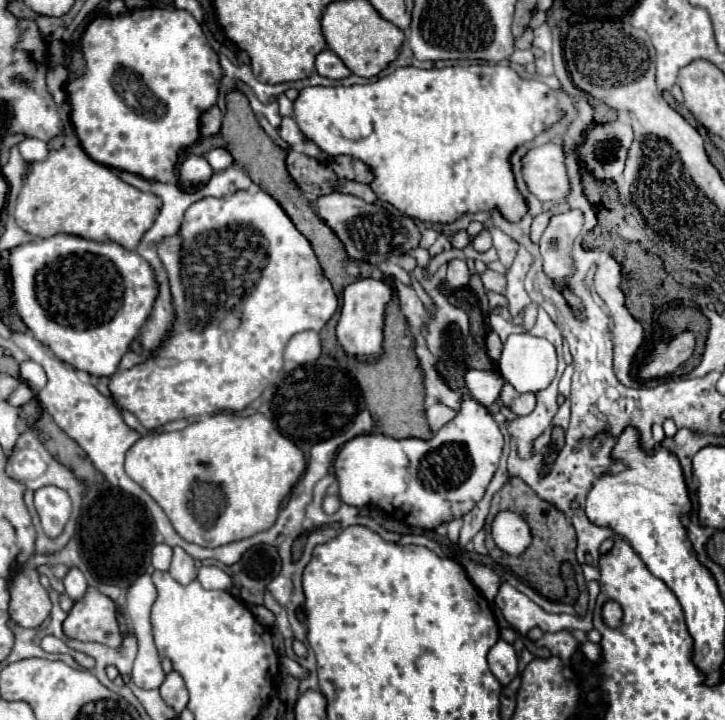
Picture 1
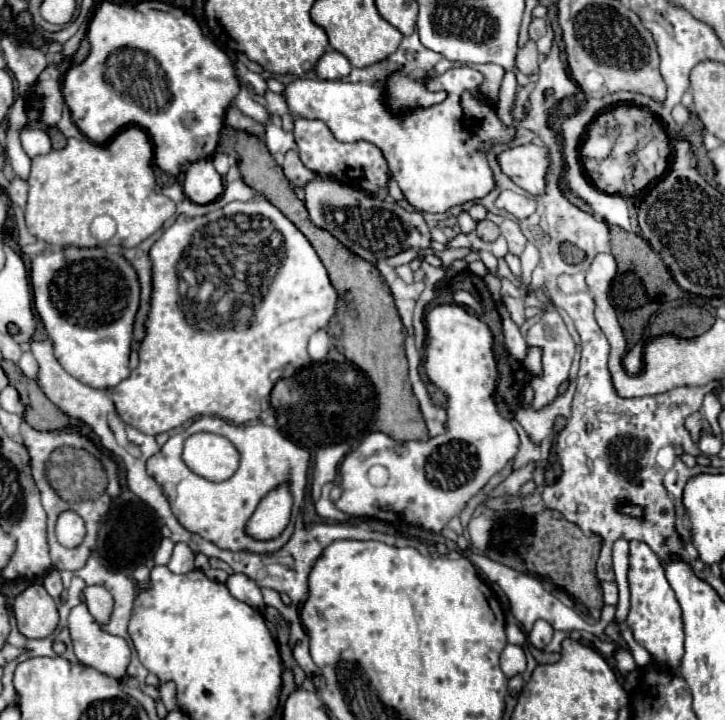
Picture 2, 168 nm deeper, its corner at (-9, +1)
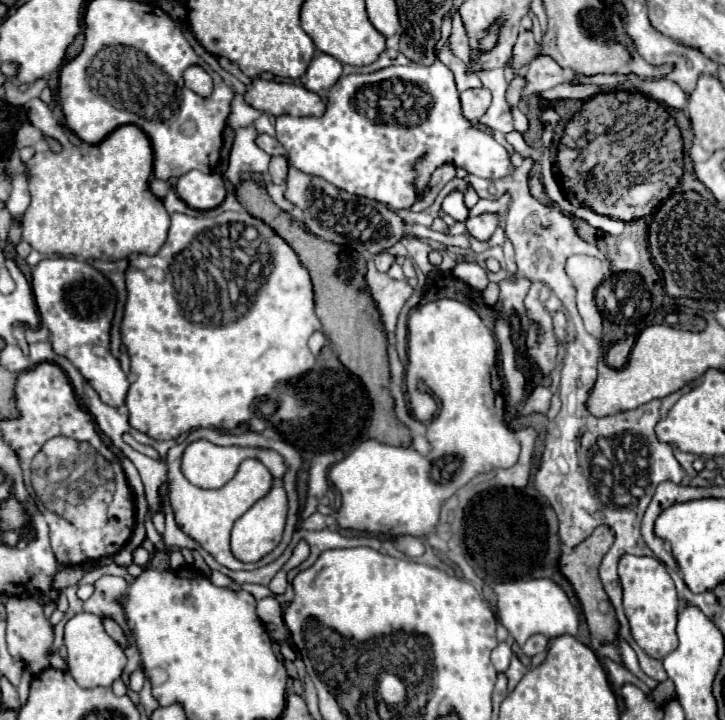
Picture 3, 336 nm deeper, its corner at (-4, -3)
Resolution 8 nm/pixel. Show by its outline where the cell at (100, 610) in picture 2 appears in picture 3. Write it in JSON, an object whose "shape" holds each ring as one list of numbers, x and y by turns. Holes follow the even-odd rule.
{"shape":[[104,616,104,618,100,618,100,620,102,620,102,626,104,626,106,634,108,634,108,636,112,636,116,642,120,642,120,644,122,644,122,648,126,648,126,638,124,638,124,632,122,632,122,628,114,622,114,618]]}

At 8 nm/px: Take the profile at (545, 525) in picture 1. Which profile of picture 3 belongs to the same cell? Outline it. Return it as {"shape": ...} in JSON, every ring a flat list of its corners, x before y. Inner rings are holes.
{"shape":[[600,526,592,532,592,536,588,536,588,540,580,542,576,548,572,548,572,552,562,552,560,560,558,560,558,566,560,566,560,572,562,576,566,576,566,580,572,584,580,604,582,604,582,610,584,610,584,616,586,616,586,622,588,622,588,628,590,628,590,634,594,638,598,638,602,644,610,642,614,644,616,642,616,634,618,634,618,620,614,616,614,610,612,610,612,604,600,584,600,576,598,576,598,568,600,568,600,560,604,558,604,554,610,550,614,542,614,532,612,528,606,528,606,526]]}

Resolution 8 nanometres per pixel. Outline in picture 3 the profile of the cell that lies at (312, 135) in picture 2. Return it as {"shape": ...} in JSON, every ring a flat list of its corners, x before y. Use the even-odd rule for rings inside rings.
{"shape":[[438,58,430,66,388,66,372,74,344,76,324,94,324,98,328,110,322,118,278,116,276,138,288,152,288,162,294,168,324,178,348,194,364,196,400,210,410,208,416,202,416,192,422,192,428,186,434,168,448,160,452,160,454,166,462,166,470,174,488,180,504,180,514,172,514,164,506,148,498,144,492,134,472,128,472,124,462,116,454,76]]}

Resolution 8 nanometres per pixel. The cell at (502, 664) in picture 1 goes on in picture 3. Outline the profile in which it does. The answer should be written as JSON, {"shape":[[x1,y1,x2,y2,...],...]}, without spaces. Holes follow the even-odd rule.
{"shape":[[500,642,494,650,492,650,492,664,496,668,496,672,506,672,512,660,512,648,510,642]]}

